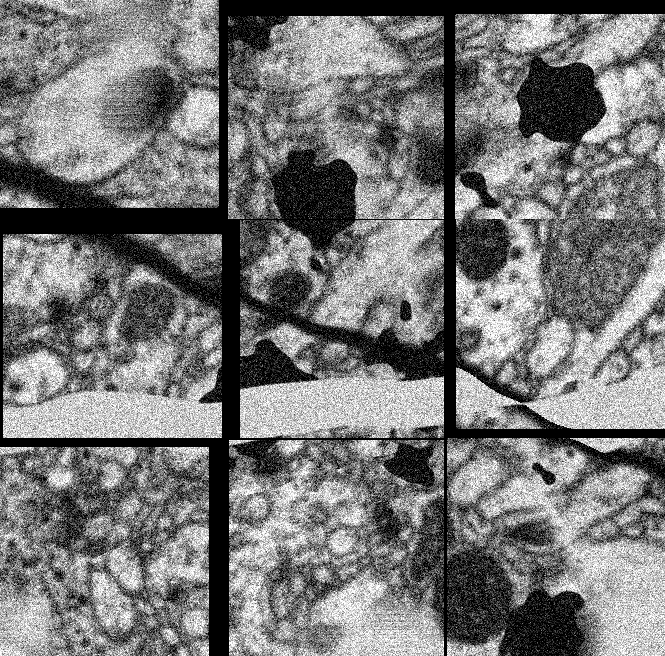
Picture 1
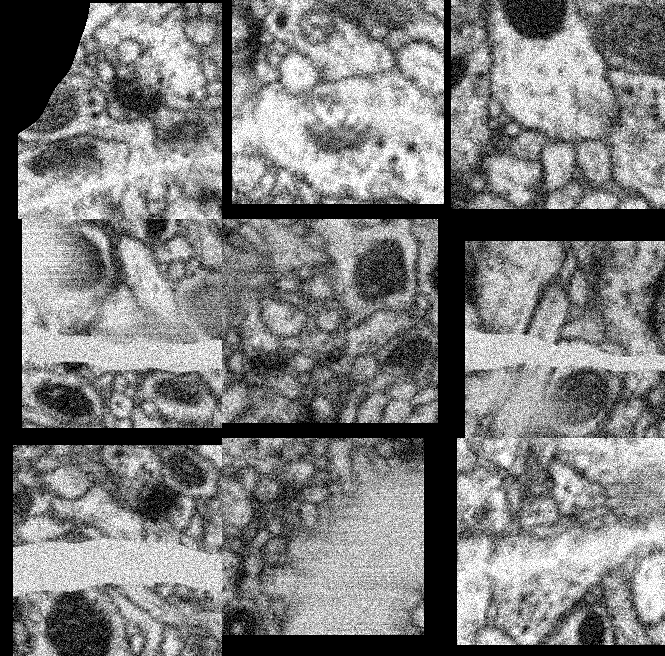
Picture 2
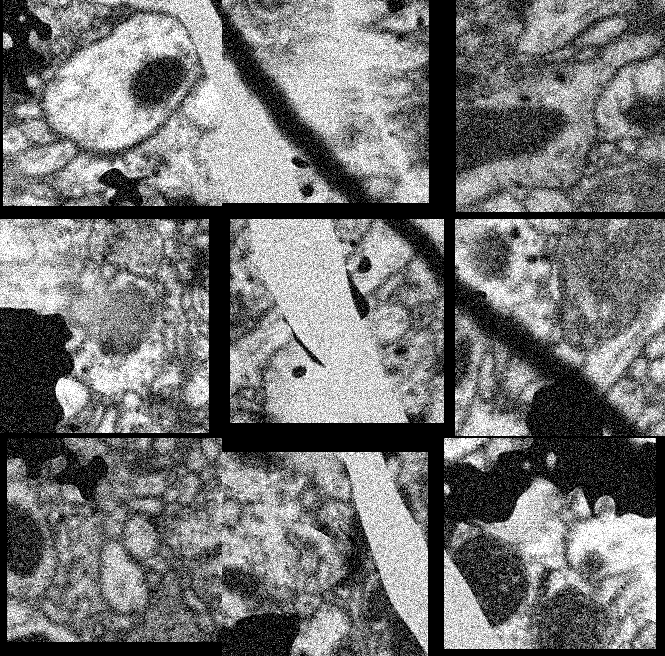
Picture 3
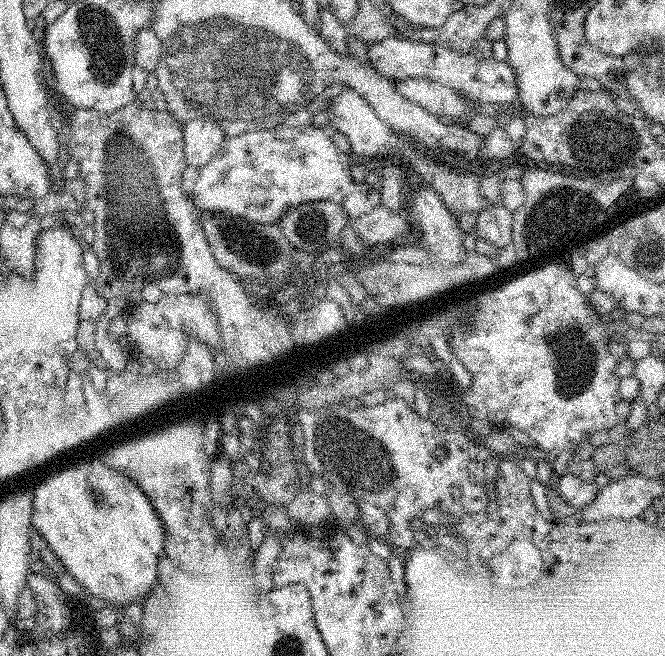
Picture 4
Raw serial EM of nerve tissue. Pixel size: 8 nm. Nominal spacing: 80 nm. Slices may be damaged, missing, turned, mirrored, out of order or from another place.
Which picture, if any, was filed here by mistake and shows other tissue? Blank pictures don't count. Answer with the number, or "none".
none

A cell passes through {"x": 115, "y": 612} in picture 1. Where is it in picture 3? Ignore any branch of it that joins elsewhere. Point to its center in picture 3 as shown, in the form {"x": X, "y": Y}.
{"x": 125, "y": 588}

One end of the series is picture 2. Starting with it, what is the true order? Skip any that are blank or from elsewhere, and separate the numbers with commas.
2, 1, 3, 4

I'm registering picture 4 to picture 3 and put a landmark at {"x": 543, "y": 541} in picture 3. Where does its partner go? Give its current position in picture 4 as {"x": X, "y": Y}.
{"x": 544, "y": 147}

